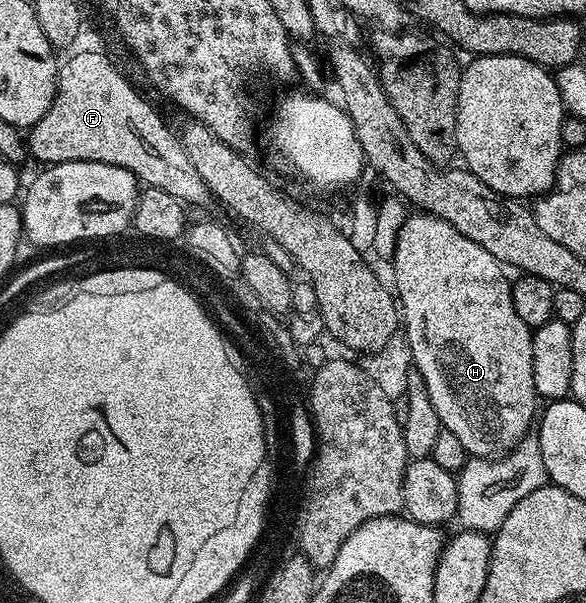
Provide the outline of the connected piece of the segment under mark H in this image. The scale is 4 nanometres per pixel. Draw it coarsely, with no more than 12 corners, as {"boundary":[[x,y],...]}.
{"boundary":[[412,213],[390,260],[415,374],[472,457],[538,415],[505,268]]}

